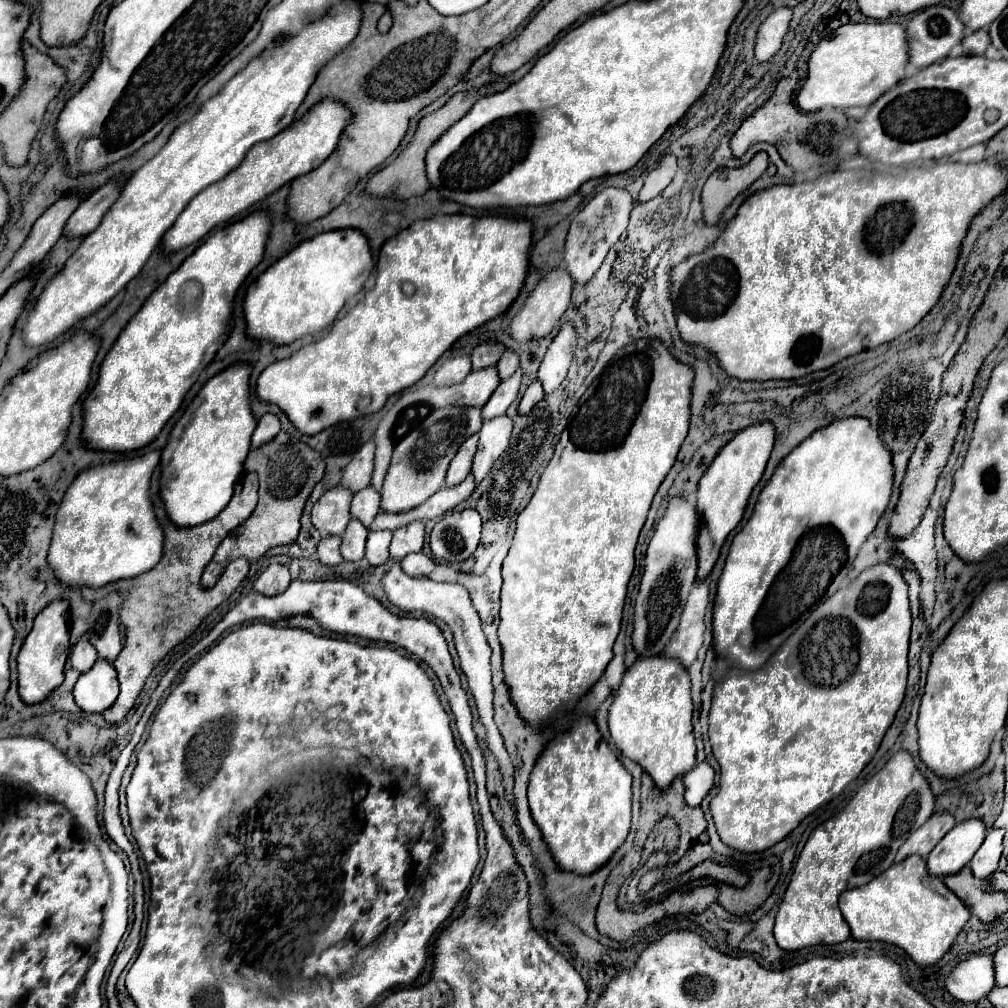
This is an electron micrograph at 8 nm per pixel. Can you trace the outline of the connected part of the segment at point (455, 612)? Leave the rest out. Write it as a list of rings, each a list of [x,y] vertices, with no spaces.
[[[395,562],[389,572],[383,576],[383,590],[385,596],[389,598],[389,602],[393,606],[397,606],[399,610],[405,612],[421,612],[425,616],[433,616],[443,620],[445,624],[449,624],[449,628],[453,630],[455,636],[455,648],[459,654],[459,662],[461,662],[461,670],[467,676],[469,688],[475,696],[479,714],[481,714],[481,722],[487,728],[487,742],[491,752],[495,754],[501,772],[503,772],[503,784],[505,784],[505,792],[507,798],[513,802],[513,768],[507,756],[507,750],[503,748],[503,738],[499,736],[499,730],[495,728],[493,722],[493,708],[491,708],[491,696],[493,696],[493,686],[491,686],[491,668],[489,668],[489,658],[491,658],[491,648],[487,644],[487,638],[483,636],[481,624],[479,624],[479,616],[475,612],[475,608],[471,608],[471,598],[469,592],[459,586],[459,584],[445,584],[445,582],[433,582],[429,578],[413,578],[409,574],[403,572],[401,564]]]

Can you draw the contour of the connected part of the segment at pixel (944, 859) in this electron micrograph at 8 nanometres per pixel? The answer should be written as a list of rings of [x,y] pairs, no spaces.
[[[971,818],[955,824],[943,840],[931,850],[927,858],[927,868],[933,876],[949,876],[959,872],[979,850],[985,840],[985,824],[983,820]]]

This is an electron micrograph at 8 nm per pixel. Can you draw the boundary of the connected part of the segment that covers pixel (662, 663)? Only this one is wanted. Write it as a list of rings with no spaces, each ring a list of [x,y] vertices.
[[[665,654],[657,656],[643,656],[633,662],[623,674],[623,680],[617,688],[617,696],[609,708],[609,730],[617,748],[631,760],[639,762],[659,784],[659,788],[667,788],[671,780],[691,764],[695,764],[695,740],[693,740],[693,724],[691,724],[693,704],[691,704],[691,680],[689,672],[683,668],[679,660],[669,660]]]

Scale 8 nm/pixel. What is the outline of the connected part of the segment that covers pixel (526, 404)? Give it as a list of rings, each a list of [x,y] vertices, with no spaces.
[[[535,380],[523,394],[521,402],[519,402],[519,414],[529,414],[533,410],[533,406],[543,398],[543,388],[539,388],[539,382]]]

